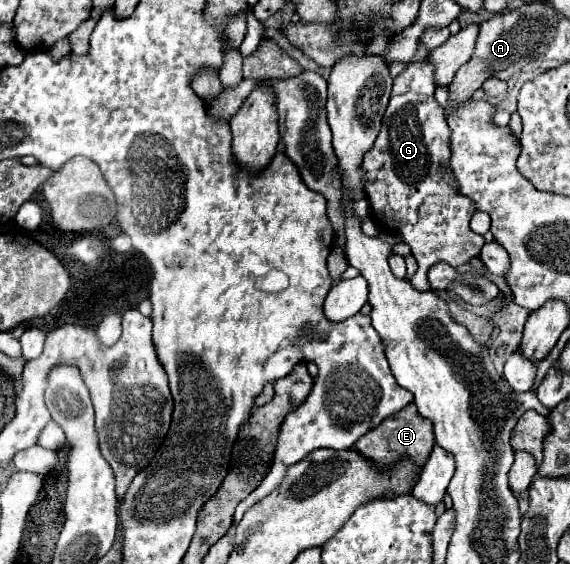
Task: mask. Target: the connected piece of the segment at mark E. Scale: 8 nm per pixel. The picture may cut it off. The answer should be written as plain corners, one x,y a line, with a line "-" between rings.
410,403
408,407
404,407
404,411
398,411
398,413
390,415
378,427
374,427
366,435
362,435
356,441
354,449
358,449
358,453
362,453
366,459
372,459
380,467
390,467
396,459
404,459
404,457
408,457
418,467
422,467
426,463
430,451
432,451
432,445
434,445
432,423
428,419
424,419
416,411
416,405
414,403

